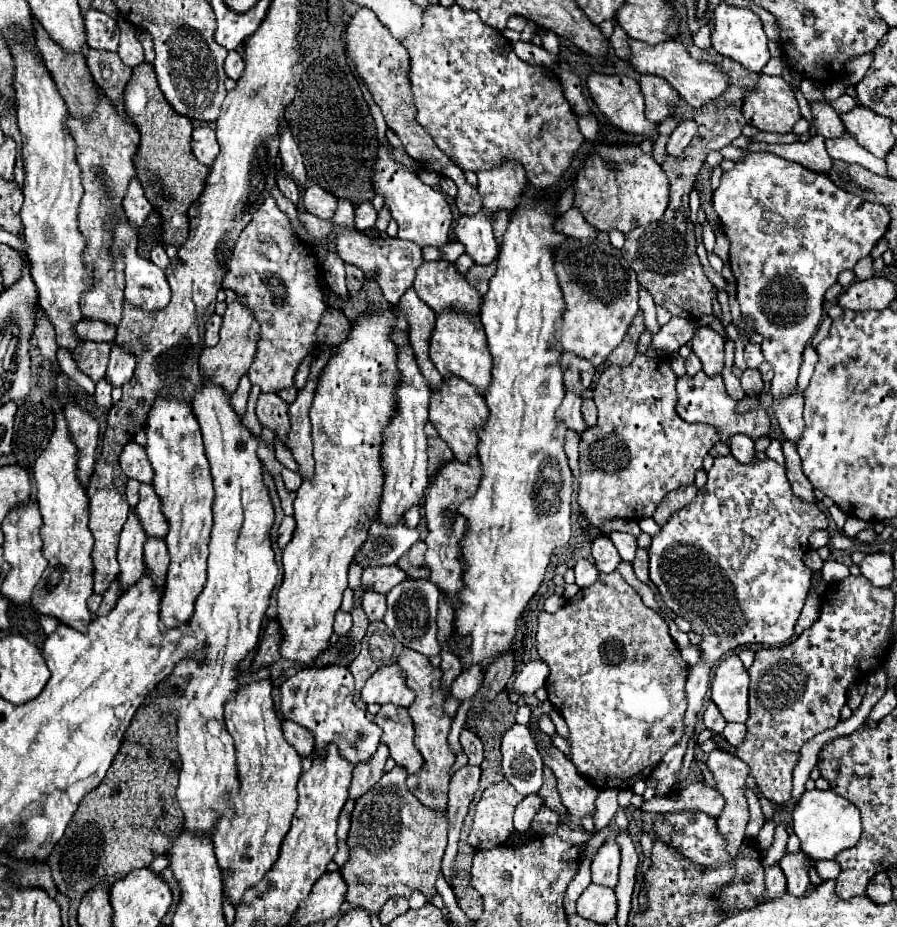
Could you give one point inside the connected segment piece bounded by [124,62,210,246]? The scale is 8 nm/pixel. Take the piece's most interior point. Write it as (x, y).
(165, 147)

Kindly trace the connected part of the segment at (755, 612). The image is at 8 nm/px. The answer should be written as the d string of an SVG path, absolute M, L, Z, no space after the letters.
M734 456L714 458L714 466L708 472L708 482L698 490L696 498L674 516L668 524L652 536L650 546L650 580L656 584L664 604L676 614L692 624L692 630L702 636L702 656L700 664L690 668L686 680L688 708L684 714L684 736L682 740L666 752L662 762L654 770L658 780L656 796L664 796L676 782L676 772L682 766L688 740L694 736L698 712L704 706L704 696L708 692L708 678L712 666L728 652L746 644L778 646L792 638L794 626L800 618L800 610L806 602L812 570L804 564L804 554L810 548L808 536L814 530L828 528L828 518L820 508L810 508L794 496L790 482L786 478L786 468L774 460L756 460L754 464L740 464Z

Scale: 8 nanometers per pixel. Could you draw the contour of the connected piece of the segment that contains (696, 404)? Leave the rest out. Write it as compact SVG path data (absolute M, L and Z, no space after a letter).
M698 372L696 376L682 376L678 378L678 414L686 420L686 422L704 422L712 428L716 428L718 436L722 442L730 444L732 436L736 434L744 434L748 438L752 438L754 442L762 436L770 434L770 416L766 412L766 408L758 402L758 406L754 406L752 410L744 412L744 414L736 414L736 400L726 392L724 380L722 376L706 376L704 372Z

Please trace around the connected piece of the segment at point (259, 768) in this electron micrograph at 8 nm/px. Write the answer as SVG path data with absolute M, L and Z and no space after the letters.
M270 678L240 686L234 700L226 704L224 714L226 730L234 738L236 746L242 788L234 800L236 818L222 820L218 832L214 832L214 852L220 868L228 872L224 876L226 896L236 906L242 900L244 890L258 884L264 878L264 872L278 860L280 844L296 810L296 784L302 774L302 758L284 738L282 720L274 708Z

